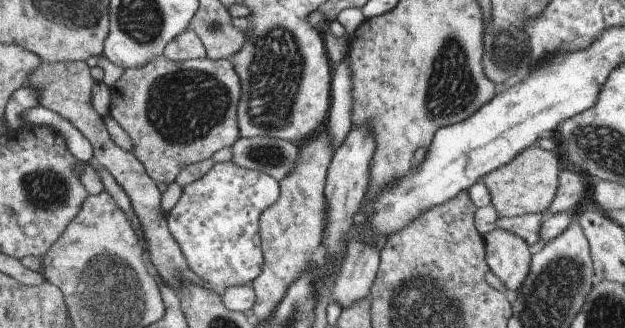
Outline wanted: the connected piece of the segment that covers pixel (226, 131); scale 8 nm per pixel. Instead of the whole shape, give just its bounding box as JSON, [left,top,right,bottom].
[108,55,240,185]

